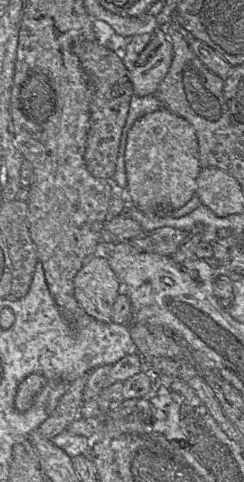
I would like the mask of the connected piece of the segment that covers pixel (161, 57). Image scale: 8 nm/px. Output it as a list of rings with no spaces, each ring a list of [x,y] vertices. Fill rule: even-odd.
[[[162,27],[132,37],[123,63],[135,95],[142,97],[155,93],[169,70],[172,56],[172,45]]]

